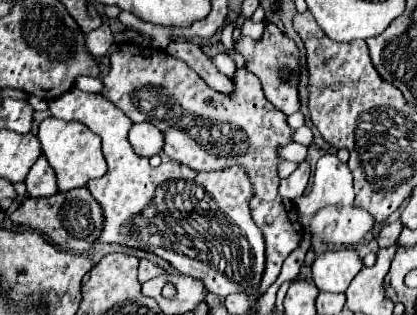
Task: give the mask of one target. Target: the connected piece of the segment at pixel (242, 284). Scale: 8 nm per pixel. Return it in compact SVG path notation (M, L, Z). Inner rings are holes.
M73 87L65 97L49 101L49 111L57 119L79 121L101 137L103 155L107 159L109 169L103 177L93 179L85 185L103 209L105 223L99 235L99 243L119 243L131 249L155 253L179 273L203 279L207 289L219 297L227 297L231 293L241 291L257 291L257 287L261 285L261 275L265 271L265 239L261 235L261 229L255 227L249 211L253 185L249 183L249 177L245 175L243 167L201 173L181 163L169 161L153 169L149 165L149 159L135 155L127 141L131 121L105 97L99 97L95 93L83 93L77 87Z

